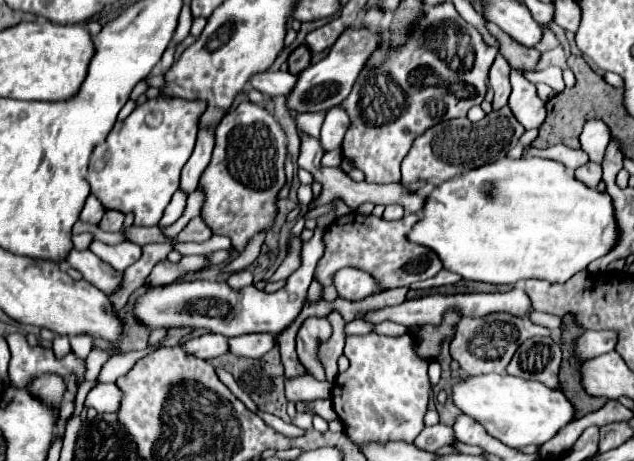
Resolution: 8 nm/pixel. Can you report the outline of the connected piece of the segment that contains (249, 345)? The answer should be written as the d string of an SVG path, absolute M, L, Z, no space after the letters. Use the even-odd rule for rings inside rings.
M247 333L239 337L229 337L227 343L229 343L229 353L233 355L261 357L275 345L275 339L269 333Z

